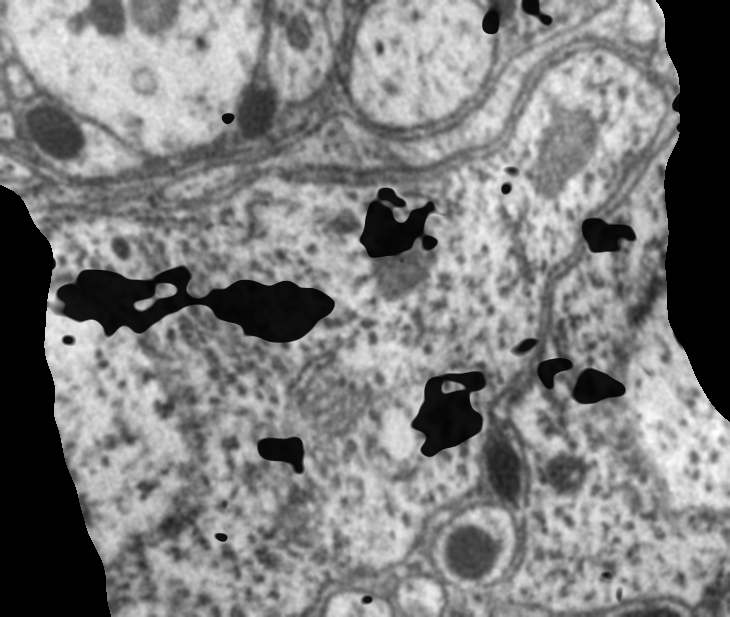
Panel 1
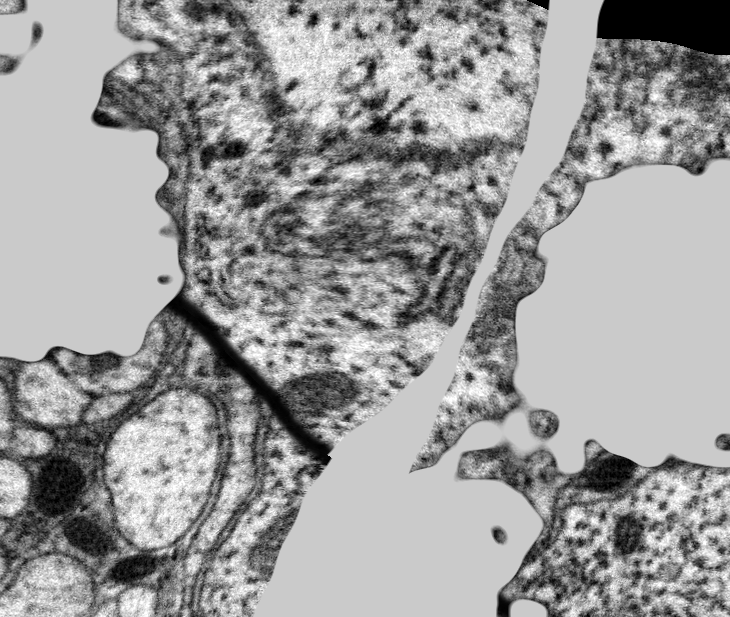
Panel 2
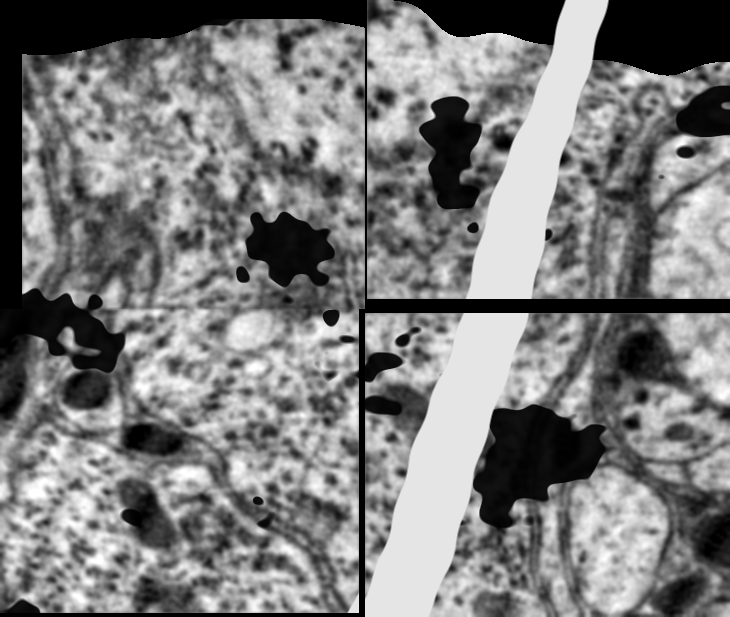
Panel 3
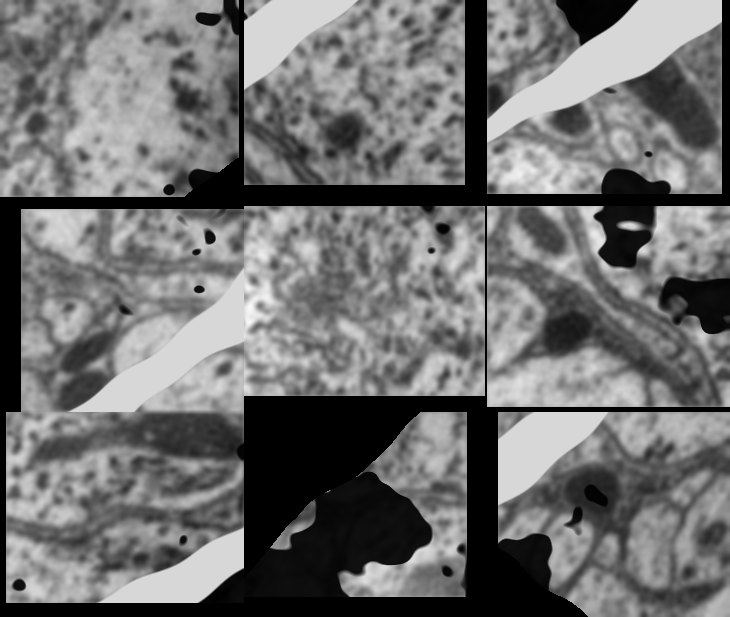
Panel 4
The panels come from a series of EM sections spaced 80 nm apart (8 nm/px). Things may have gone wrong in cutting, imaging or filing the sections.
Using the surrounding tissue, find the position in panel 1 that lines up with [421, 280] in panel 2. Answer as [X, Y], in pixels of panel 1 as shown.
[303, 365]

